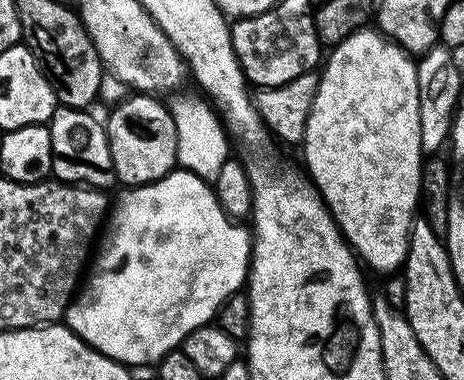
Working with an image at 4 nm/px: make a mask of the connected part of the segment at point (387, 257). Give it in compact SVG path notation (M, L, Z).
M364 29L353 33L345 41L334 44L331 56L326 56L319 75L319 88L313 97L311 112L305 125L305 137L301 144L303 159L307 162L306 174L310 182L319 193L319 198L327 204L328 211L335 224L339 226L339 232L351 245L351 250L368 268L375 271L387 271L395 273L406 264L409 253L409 241L411 240L411 226L415 224L417 212L421 207L421 188L423 185L423 168L425 166L425 152L421 145L421 117L419 116L419 86L417 85L417 63L408 55L398 43L388 39L386 35L375 29Z

